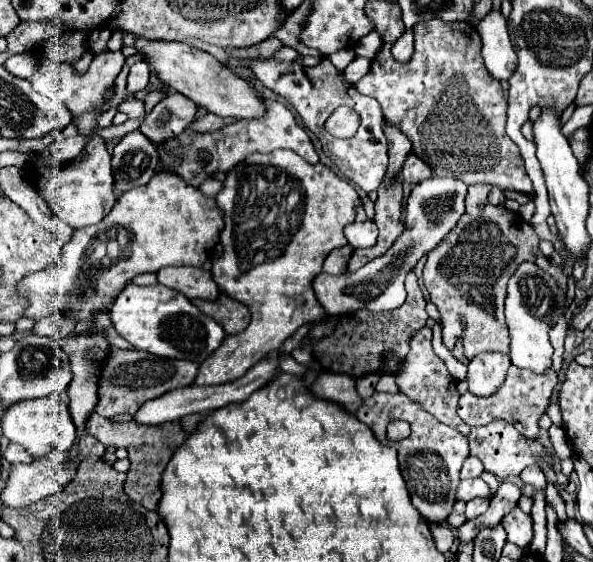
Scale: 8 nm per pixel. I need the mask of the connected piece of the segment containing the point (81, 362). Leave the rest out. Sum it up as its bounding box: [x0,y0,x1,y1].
[59,335,109,439]

